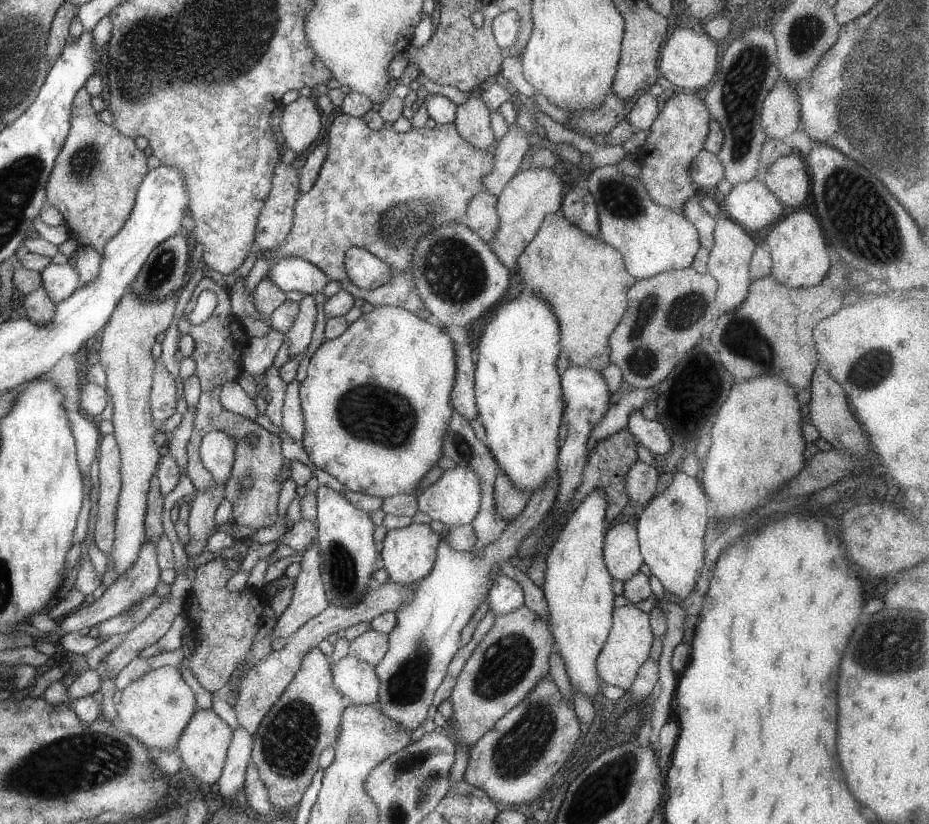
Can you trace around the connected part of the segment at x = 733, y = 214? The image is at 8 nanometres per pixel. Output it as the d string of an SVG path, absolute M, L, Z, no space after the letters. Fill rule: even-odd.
M759 177L732 185L731 191L718 199L721 208L727 212L728 218L741 225L747 233L757 232L776 222L784 207Z

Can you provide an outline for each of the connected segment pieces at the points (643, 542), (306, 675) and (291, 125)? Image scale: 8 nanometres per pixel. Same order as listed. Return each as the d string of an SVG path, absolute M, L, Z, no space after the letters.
M683 472L674 474L671 483L661 494L651 497L636 521L638 549L650 574L659 579L666 592L684 599L695 586L703 566L703 534L710 521L709 498L698 477Z
M317 647L310 648L301 659L299 670L291 679L279 698L271 705L261 719L257 730L252 734L250 760L256 766L259 778L267 792L267 800L279 808L292 808L297 805L305 789L312 781L317 770L319 753L327 746L332 746L337 738L339 721L343 709L349 701L340 694L332 681L332 672L327 657Z
M299 96L283 106L276 133L283 137L287 148L300 154L311 146L311 142L315 142L321 126L313 96Z

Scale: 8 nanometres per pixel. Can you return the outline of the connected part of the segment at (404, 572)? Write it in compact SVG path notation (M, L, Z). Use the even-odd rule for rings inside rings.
M410 523L405 527L390 529L385 533L382 548L379 550L383 568L390 582L407 585L420 581L429 574L434 560L440 536L427 523Z

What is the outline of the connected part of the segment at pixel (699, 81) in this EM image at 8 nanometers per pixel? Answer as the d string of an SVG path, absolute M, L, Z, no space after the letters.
M697 27L692 29L676 28L665 40L658 53L658 74L675 84L679 91L696 92L705 86L718 70L716 42L701 32Z

